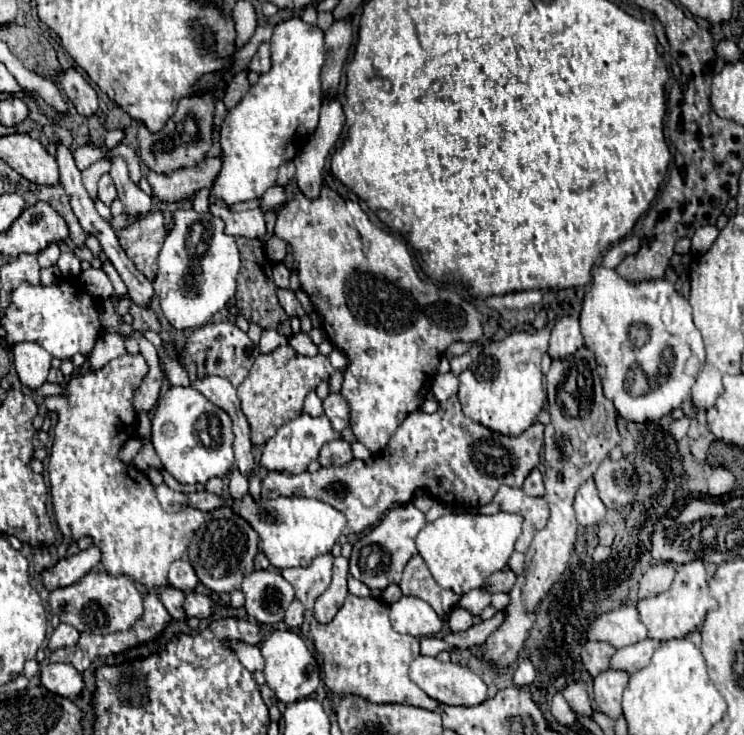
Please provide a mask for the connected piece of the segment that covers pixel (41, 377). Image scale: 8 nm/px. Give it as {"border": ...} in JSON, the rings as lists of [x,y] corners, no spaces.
{"border":[[[20,342],[12,344],[14,368],[20,376],[20,382],[28,388],[38,388],[46,382],[52,356],[38,342]]]}

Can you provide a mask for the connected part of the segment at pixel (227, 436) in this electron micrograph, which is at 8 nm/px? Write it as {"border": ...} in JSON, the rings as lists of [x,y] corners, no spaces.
{"border":[[[170,386],[166,390],[166,394],[160,396],[154,418],[152,418],[152,444],[154,444],[154,450],[156,450],[158,458],[162,460],[164,468],[180,484],[194,486],[194,484],[206,484],[214,476],[224,478],[234,464],[232,440],[234,440],[234,434],[232,434],[230,416],[222,408],[218,408],[210,400],[206,400],[198,390],[194,390],[190,386]]]}

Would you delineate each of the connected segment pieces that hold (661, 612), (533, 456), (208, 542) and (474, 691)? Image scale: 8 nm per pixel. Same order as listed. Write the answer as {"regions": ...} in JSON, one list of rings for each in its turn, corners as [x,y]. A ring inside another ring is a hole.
{"regions":[[[[692,560],[688,564],[682,564],[680,570],[676,572],[676,578],[672,582],[672,588],[646,598],[646,600],[638,600],[636,604],[642,622],[648,628],[648,636],[654,640],[672,640],[672,638],[684,638],[686,634],[694,632],[706,618],[708,610],[716,608],[716,600],[708,594],[708,582],[706,582],[706,568],[702,564],[702,560]]],[[[452,396],[446,402],[440,402],[440,408],[434,414],[422,410],[412,412],[394,434],[394,438],[402,438],[402,442],[392,440],[386,446],[386,456],[374,454],[366,462],[354,458],[344,466],[328,466],[296,476],[268,472],[262,480],[262,494],[266,498],[304,496],[322,500],[348,518],[344,534],[360,534],[374,526],[386,510],[396,504],[412,502],[418,490],[424,490],[452,508],[462,508],[466,504],[468,508],[480,508],[494,498],[502,484],[522,488],[526,476],[540,462],[540,450],[544,444],[542,432],[544,426],[540,422],[534,422],[520,436],[494,432],[466,418],[458,398]]],[[[222,506],[206,514],[206,522],[194,534],[194,540],[188,548],[188,560],[194,566],[200,582],[218,594],[240,590],[244,576],[254,572],[256,554],[258,554],[258,534],[240,514],[236,514],[228,506]]],[[[418,656],[410,664],[410,678],[434,700],[450,706],[478,706],[488,698],[488,688],[484,680],[474,674],[468,666],[452,664],[452,662],[440,662],[432,656]]]]}

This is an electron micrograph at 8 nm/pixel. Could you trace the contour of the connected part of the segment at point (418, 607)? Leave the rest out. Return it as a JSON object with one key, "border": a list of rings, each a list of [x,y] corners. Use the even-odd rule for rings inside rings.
{"border":[[[402,596],[398,602],[390,604],[390,622],[396,632],[416,638],[434,636],[440,632],[440,618],[434,608],[424,600],[408,596]]]}

